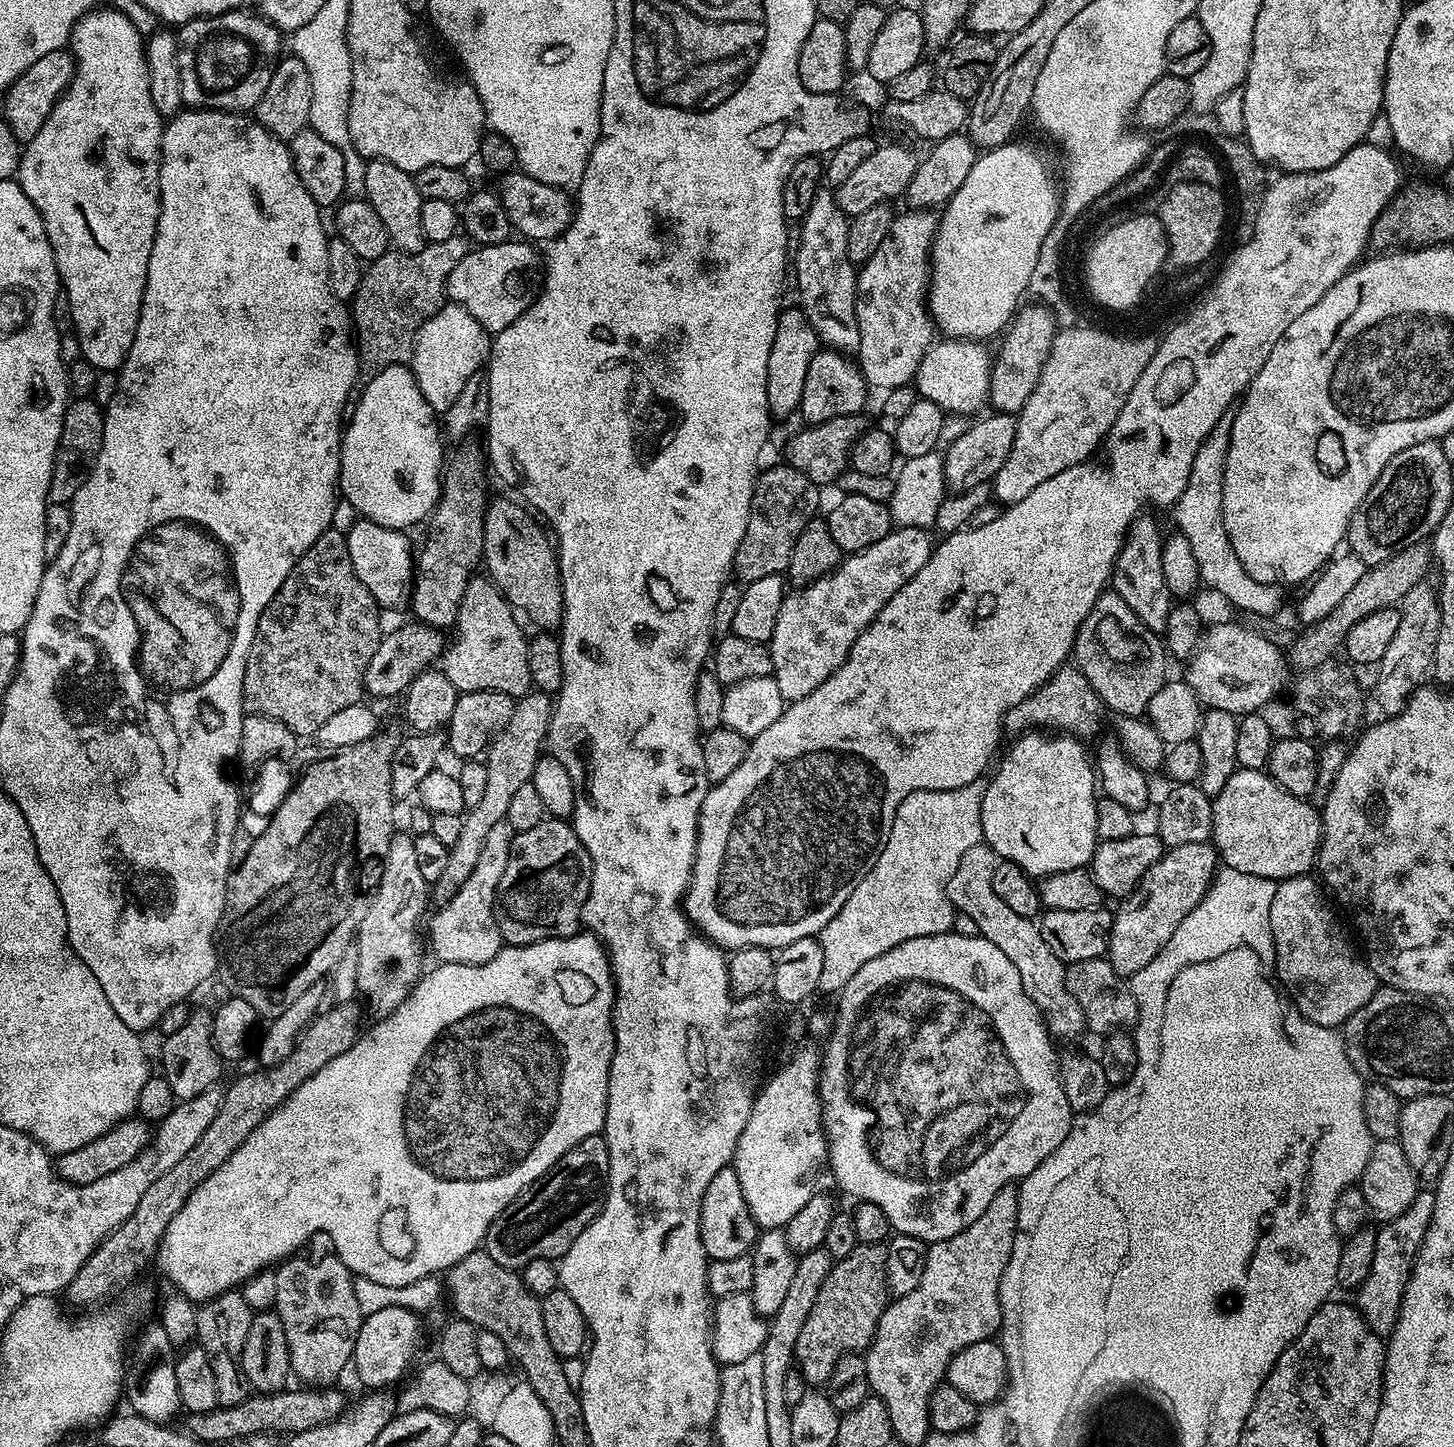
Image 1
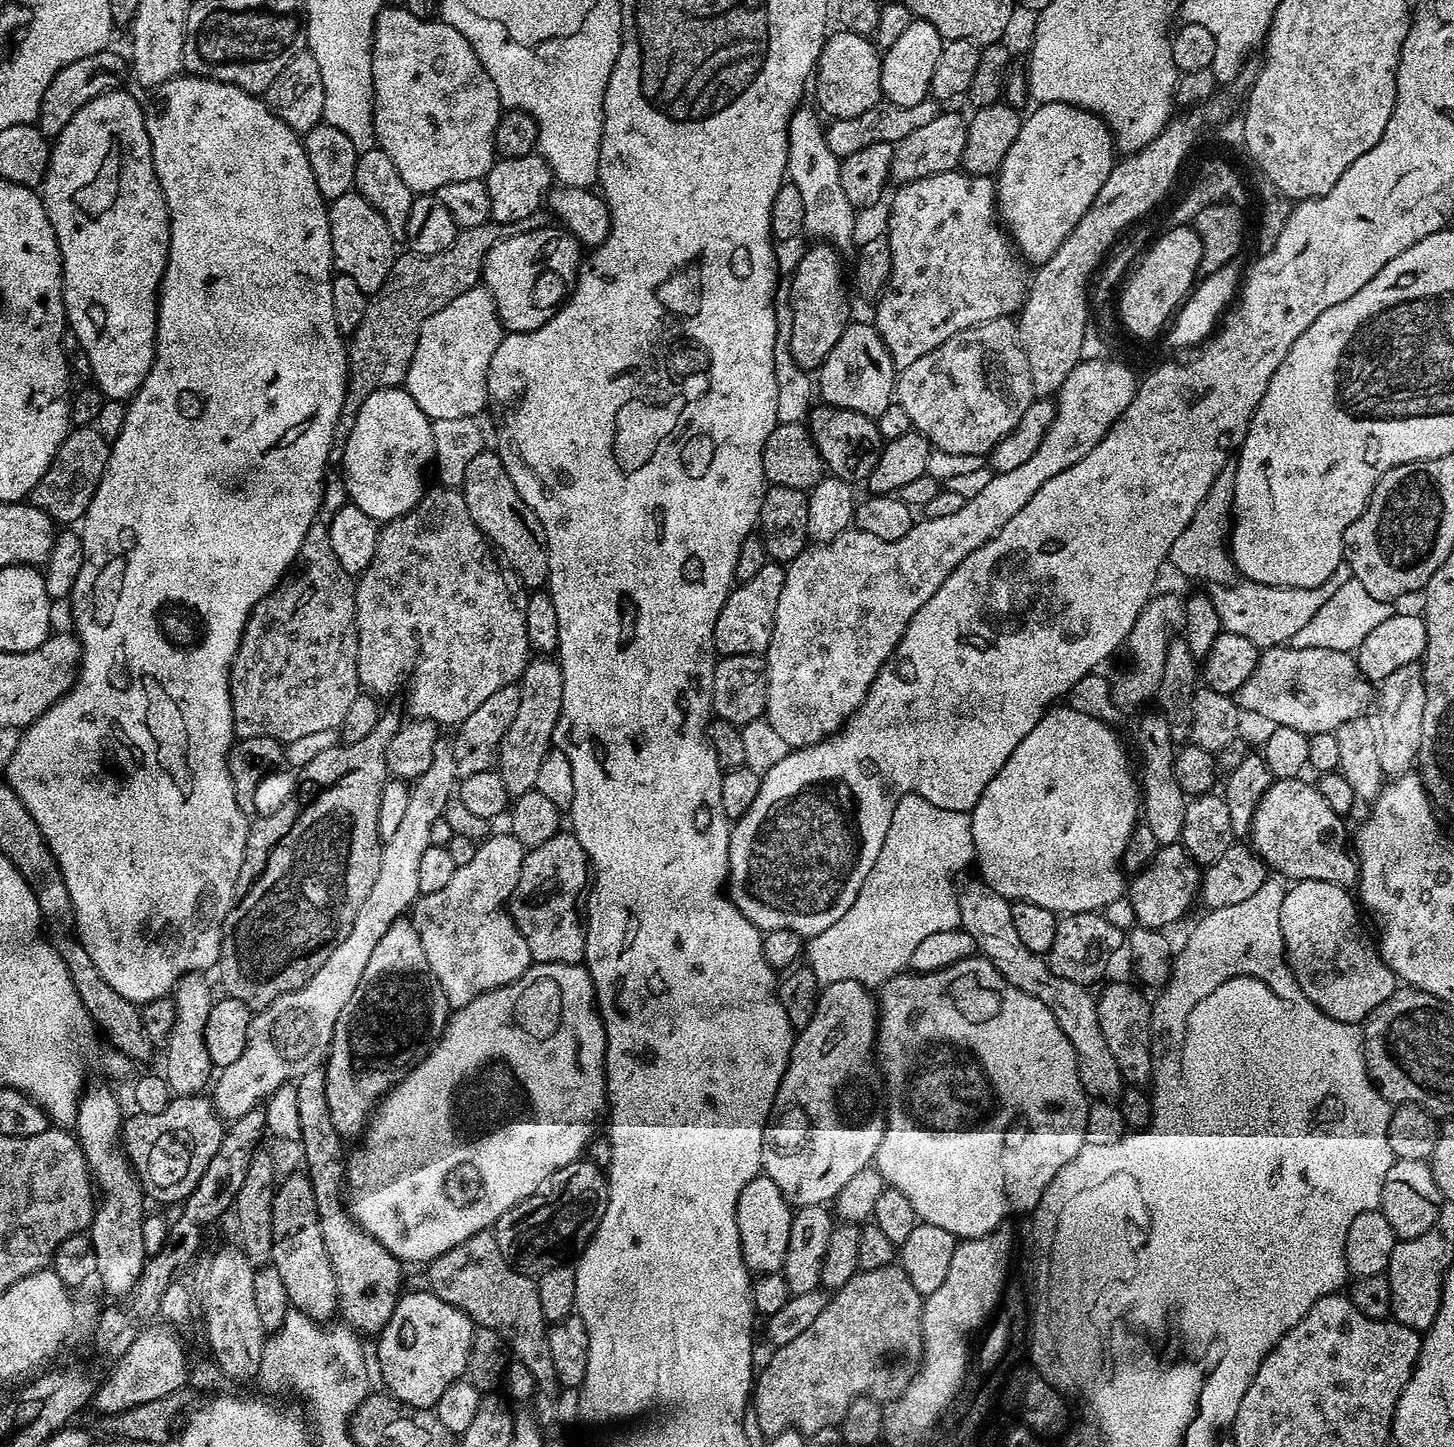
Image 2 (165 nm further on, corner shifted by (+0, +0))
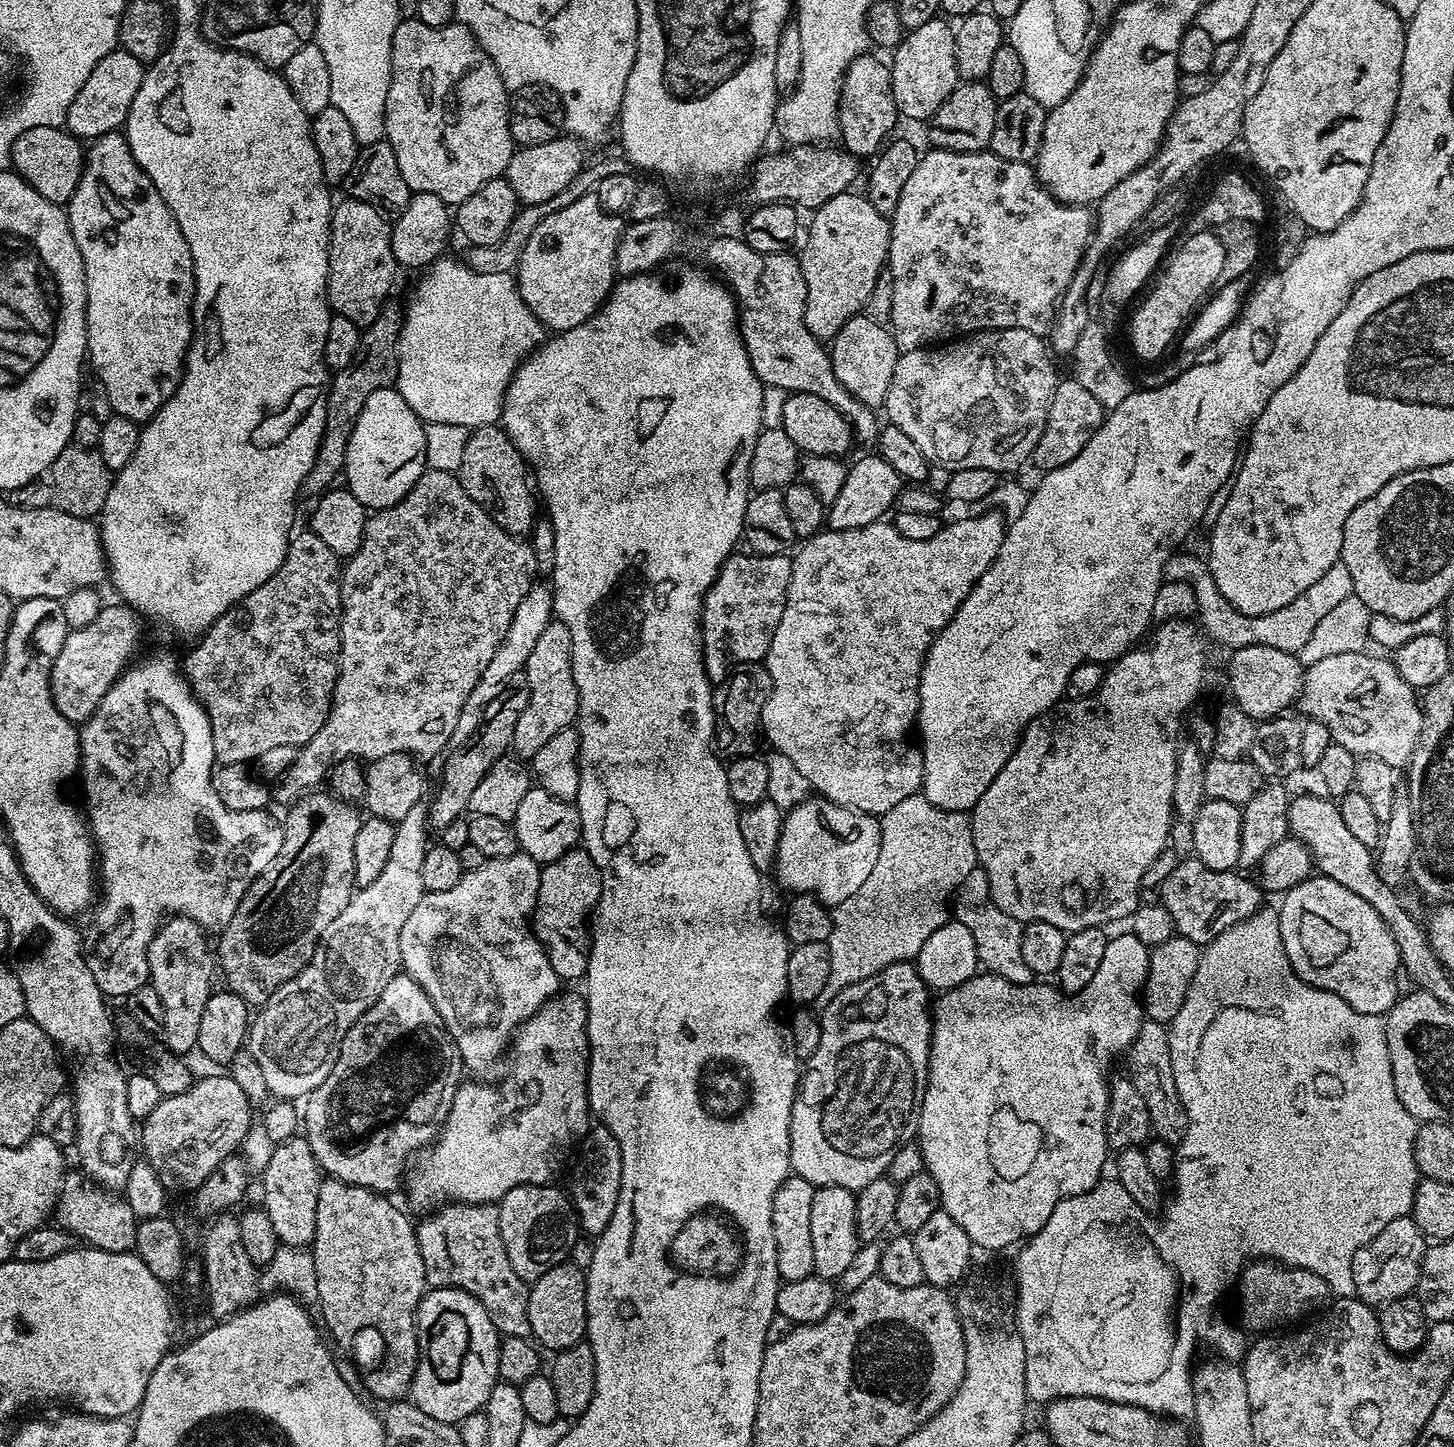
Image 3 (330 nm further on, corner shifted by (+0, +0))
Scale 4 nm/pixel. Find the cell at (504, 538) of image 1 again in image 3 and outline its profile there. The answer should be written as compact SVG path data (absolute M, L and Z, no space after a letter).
M487 424L469 431L458 475L462 490L466 490L466 494L470 494L470 498L474 498L474 502L478 502L478 506L482 506L482 510L486 510L486 514L490 514L490 518L494 518L494 522L502 526L502 530L512 536L524 538L536 527L538 500L534 495L533 485L529 483L530 472L524 455L504 433L503 427Z

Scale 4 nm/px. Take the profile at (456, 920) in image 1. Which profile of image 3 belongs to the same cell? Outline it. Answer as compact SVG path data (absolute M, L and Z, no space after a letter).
M519 850L502 858L485 859L478 870L465 872L458 886L425 892L402 928L403 971L426 990L438 1014L442 1014L442 1022L456 1040L469 1073L490 1071L500 1055L509 1051L510 1041L520 1025L561 991L561 978L554 974L554 966L550 966L550 958L530 923L532 911L536 909L541 867Z

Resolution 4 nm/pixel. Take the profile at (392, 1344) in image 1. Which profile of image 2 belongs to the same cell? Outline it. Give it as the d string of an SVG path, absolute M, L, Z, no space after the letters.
M408 1290L397 1300L386 1326L378 1334L375 1341L376 1353L380 1367L378 1375L384 1379L389 1393L415 1408L435 1409L438 1398L455 1380L467 1373L468 1359L472 1357L472 1333L474 1325L471 1318L462 1310L450 1306L450 1302L442 1302L431 1290Z

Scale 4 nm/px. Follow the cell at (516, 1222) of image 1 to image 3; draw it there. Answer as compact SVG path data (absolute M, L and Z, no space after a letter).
M551 1183L523 1184L514 1186L498 1202L500 1210L500 1233L502 1242L506 1246L506 1254L510 1258L510 1266L514 1266L514 1274L526 1281L534 1281L542 1278L546 1270L565 1263L576 1244L576 1239L581 1239L580 1222L576 1218L576 1212L572 1209L572 1201L565 1189L552 1188Z

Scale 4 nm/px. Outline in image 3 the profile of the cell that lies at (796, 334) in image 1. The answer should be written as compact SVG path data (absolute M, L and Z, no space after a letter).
M856 190L830 198L811 216L812 225L807 225L803 237L804 249L798 252L802 278L806 278L806 330L816 340L831 342L846 322L863 313L874 282L888 263L892 226L889 217L878 214L867 195L859 196Z

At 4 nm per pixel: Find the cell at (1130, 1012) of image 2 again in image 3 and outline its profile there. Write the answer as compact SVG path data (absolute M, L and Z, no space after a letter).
M1145 1019L1138 1030L1138 1038L1126 1053L1128 1069L1126 1075L1132 1081L1134 1090L1138 1090L1146 1110L1150 1110L1153 1133L1167 1144L1179 1145L1180 1139L1188 1131L1186 1110L1178 1098L1178 1086L1174 1086L1174 1066L1170 1066L1170 1042L1168 1029L1156 1021Z

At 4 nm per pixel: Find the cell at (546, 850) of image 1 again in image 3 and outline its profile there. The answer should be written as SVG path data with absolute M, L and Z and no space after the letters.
M583 846L572 848L566 854L562 854L562 858L543 865L540 869L536 909L532 911L530 923L533 932L540 940L540 945L544 947L544 952L550 958L550 966L554 966L554 974L558 974L561 981L583 981L588 975L588 963L592 949L592 924L590 921L593 919L596 903L600 900L601 894L602 874L598 870L594 858L590 858L590 854Z

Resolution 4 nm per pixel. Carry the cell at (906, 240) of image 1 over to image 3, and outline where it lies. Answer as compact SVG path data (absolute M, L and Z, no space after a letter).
M933 147L932 152L924 152L920 160L914 166L914 174L910 174L909 181L906 182L905 188L902 190L902 198L898 198L898 206L894 210L894 214L890 218L892 229L890 230L890 246L888 247L888 263L887 271L892 273L892 281L894 282L894 306L892 307L892 319L890 321L890 331L896 340L897 349L900 352L912 352L916 348L927 348L929 346L939 345L941 342L951 341L953 338L963 338L969 334L978 332L991 332L997 328L1017 328L1018 330L1026 330L1033 332L1041 338L1047 337L1052 330L1052 322L1056 318L1056 310L1060 302L1061 296L1068 288L1068 283L1074 278L1074 274L1080 269L1080 262L1084 259L1084 252L1088 248L1088 244L1092 241L1094 231L1094 216L1087 207L1079 204L1064 204L1061 200L1052 197L1052 193L1040 183L1036 176L1036 169L1028 162L1010 162L1006 158L996 155L991 150L982 152L951 152L945 148Z

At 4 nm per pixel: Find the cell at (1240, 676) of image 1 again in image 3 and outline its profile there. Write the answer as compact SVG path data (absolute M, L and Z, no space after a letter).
M1367 651L1335 654L1330 658L1307 665L1304 684L1300 688L1298 708L1309 720L1322 722L1330 730L1332 742L1346 746L1357 758L1371 758L1386 762L1394 770L1400 770L1411 761L1416 744L1422 734L1424 710L1418 699L1417 689L1410 687L1406 678L1398 674L1391 659L1383 660L1380 656L1367 656Z

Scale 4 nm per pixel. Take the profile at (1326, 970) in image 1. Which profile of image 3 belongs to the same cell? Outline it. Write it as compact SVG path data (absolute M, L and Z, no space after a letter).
M1313 874L1283 893L1280 913L1280 929L1282 930L1282 946L1286 946L1286 958L1290 958L1290 966L1302 982L1315 988L1334 994L1337 1000L1346 1002L1358 1014L1370 1014L1383 1017L1396 1005L1396 975L1401 975L1400 951L1394 934L1378 916L1378 910L1366 902L1366 898L1358 898L1354 890L1346 890L1329 876Z

